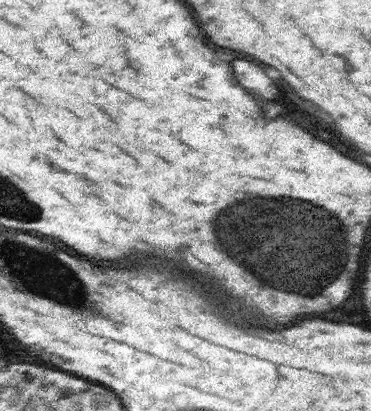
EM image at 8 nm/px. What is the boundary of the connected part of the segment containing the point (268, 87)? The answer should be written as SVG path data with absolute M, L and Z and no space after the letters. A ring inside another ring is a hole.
M233 60L231 62L233 74L237 78L237 82L249 92L249 94L257 94L263 96L265 100L273 100L277 94L275 84L271 82L269 76L265 76L263 70L259 70L255 64L247 62L247 60Z

